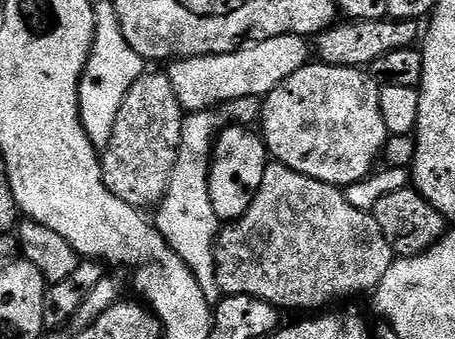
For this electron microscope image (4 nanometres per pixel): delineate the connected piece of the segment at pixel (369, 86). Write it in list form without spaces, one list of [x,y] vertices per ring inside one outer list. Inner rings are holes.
[[[308,62],[307,66],[297,69],[297,73],[285,77],[285,81],[263,99],[261,138],[267,145],[270,158],[305,177],[313,177],[340,189],[366,179],[376,170],[389,138],[385,117],[381,113],[379,89],[379,84],[366,70]]]

